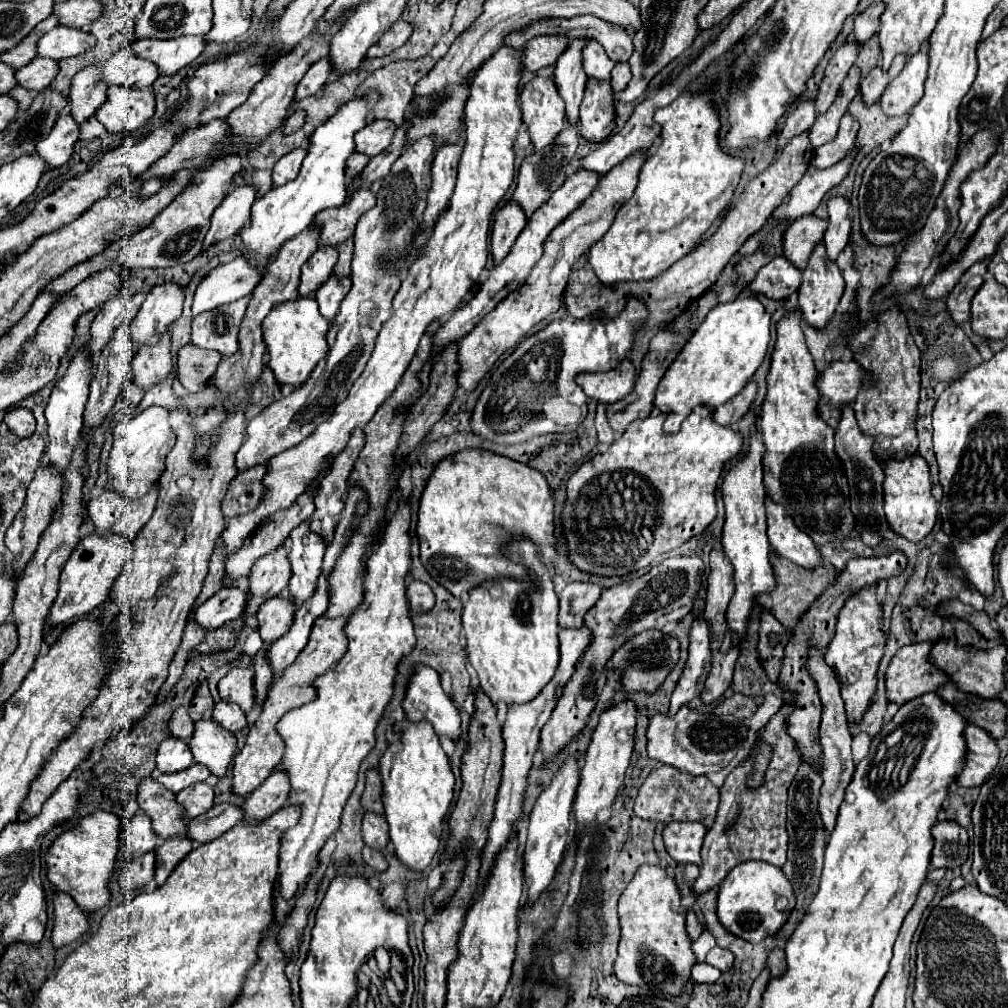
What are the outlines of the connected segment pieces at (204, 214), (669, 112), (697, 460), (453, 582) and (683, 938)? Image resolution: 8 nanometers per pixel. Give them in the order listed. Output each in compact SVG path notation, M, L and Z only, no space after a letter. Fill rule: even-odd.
M226 156L214 162L214 166L202 172L196 172L190 184L186 184L186 188L178 194L178 198L174 198L170 206L166 206L166 210L162 210L162 214L158 214L150 226L142 228L130 238L128 236L120 238L102 254L70 268L66 274L52 280L44 290L50 290L50 292L72 290L74 286L78 286L78 282L86 280L90 274L110 268L112 264L130 266L130 268L168 268L168 266L190 262L202 252L202 242L210 228L210 216L226 198L226 194L232 190L234 180L242 174L242 170L244 170L242 156Z
M708 92L680 94L670 106L656 110L654 122L662 126L662 144L640 168L634 196L622 204L610 230L596 244L592 244L588 252L588 264L602 284L618 280L650 280L668 270L674 262L688 256L702 242L702 236L708 232L708 228L728 208L744 170L742 158L734 158L720 148L720 114Z
M698 406L682 422L680 432L662 436L662 414L632 422L622 438L614 440L606 452L586 460L566 482L566 504L562 508L562 536L566 538L568 560L582 572L596 576L626 576L646 568L656 556L666 554L704 528L716 518L714 492L722 474L724 462L736 456L742 448L742 436L732 428L718 426L712 410ZM654 494L658 498L654 522Z
M482 448L458 450L434 466L424 486L418 506L416 536L420 544L420 562L428 574L456 598L464 598L470 588L496 576L524 578L528 576L528 570L522 564L512 564L508 558L504 558L502 548L512 538L532 540L538 548L544 544L556 546L552 490L538 470L522 462Z
M640 866L618 900L618 918L620 944L614 962L616 978L626 984L648 988L652 994L678 996L690 980L694 952L692 940L684 930L684 908L674 878L660 866Z

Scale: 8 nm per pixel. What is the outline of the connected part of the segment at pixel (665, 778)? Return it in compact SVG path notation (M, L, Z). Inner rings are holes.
M660 766L658 770L650 772L646 782L642 784L634 812L640 818L654 820L654 822L674 822L674 820L696 820L702 822L706 828L714 824L716 812L720 804L718 788L706 776L692 776L670 766Z

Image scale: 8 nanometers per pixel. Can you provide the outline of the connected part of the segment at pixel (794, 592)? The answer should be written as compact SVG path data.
M770 552L770 564L774 570L774 578L776 578L776 588L772 592L766 594L758 594L756 602L760 606L764 606L766 610L770 610L774 614L774 618L778 618L778 622L786 628L794 628L794 624L798 622L798 618L808 610L808 606L812 606L814 598L818 598L818 594L822 594L822 590L826 590L826 586L830 586L836 578L834 566L830 562L822 562L812 570L806 570L802 566L796 566L794 562L788 562L786 558L778 556L776 552Z

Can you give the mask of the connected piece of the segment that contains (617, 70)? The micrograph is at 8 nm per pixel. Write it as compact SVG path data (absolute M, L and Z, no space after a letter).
M618 62L618 64L614 66L614 70L612 70L612 80L610 80L614 94L624 92L624 88L626 88L628 82L630 82L630 78L632 78L630 66L628 66L626 62Z

